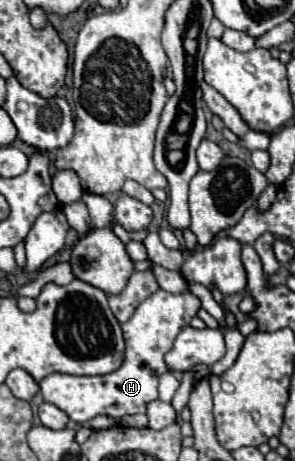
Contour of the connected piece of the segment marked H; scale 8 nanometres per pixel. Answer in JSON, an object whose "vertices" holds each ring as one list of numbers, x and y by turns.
{"vertices":[[164,290,154,292,148,300,144,300,138,306,134,316,122,324,124,340,126,340,126,358,116,372,104,376,50,374,40,382,40,392,44,400,56,404,60,410,64,410,70,416,70,420,78,424,84,424,98,414,106,414,116,420,126,414,144,414,146,404,158,398,160,374,168,370,164,362,164,354,170,350,182,326,186,326,196,316,198,310,200,310,200,300,192,292,182,292,182,294,168,294]]}

